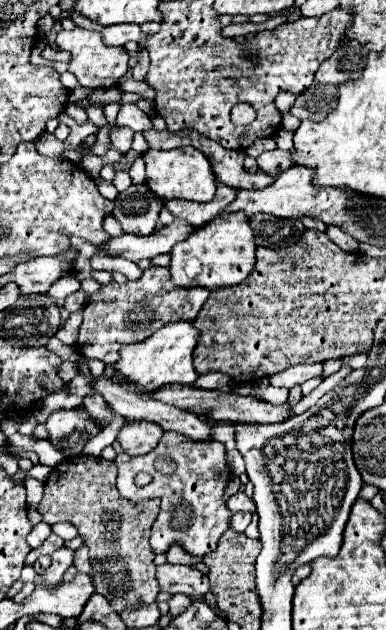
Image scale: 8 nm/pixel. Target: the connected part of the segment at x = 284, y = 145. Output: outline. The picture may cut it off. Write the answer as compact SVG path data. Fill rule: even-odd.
M277 130L274 138L277 144L277 148L282 150L290 150L293 148L293 134L285 130Z

